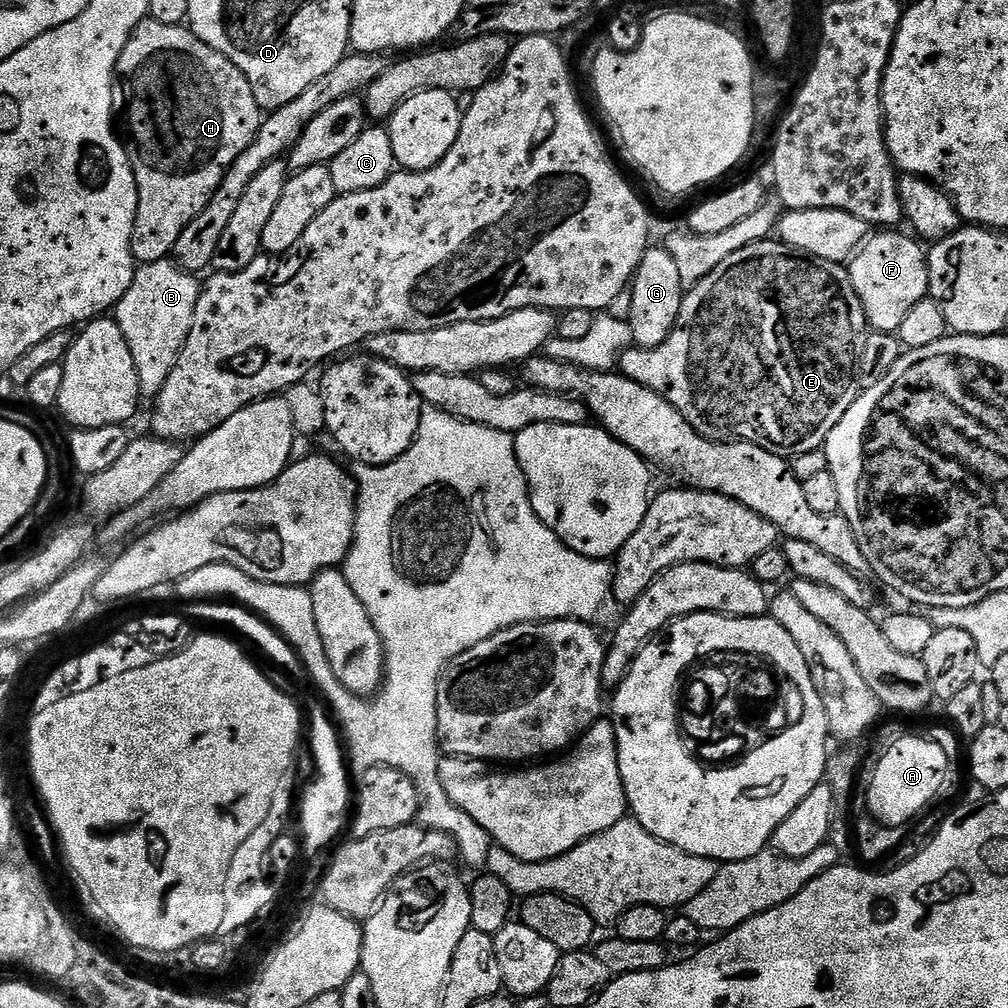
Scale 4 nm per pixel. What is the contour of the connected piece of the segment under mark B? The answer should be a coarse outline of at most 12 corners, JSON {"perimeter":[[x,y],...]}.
{"perimeter":[[171,259],[142,264],[114,319],[141,397],[159,396],[202,287]]}

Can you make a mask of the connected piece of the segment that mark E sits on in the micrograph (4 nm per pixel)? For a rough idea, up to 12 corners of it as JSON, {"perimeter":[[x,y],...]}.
{"perimeter":[[779,238],[687,289],[620,375],[709,438],[819,453],[870,329]]}

